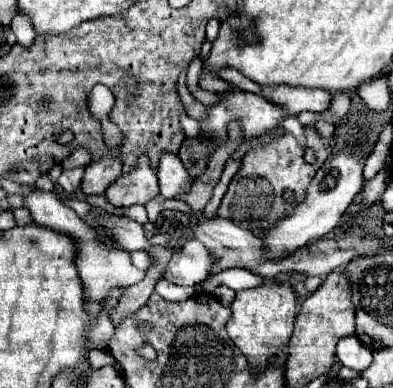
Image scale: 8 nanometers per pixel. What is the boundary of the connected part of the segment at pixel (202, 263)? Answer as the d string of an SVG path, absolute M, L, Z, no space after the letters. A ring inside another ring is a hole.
M188 240L184 248L172 256L166 266L164 278L178 284L178 286L194 286L208 278L212 258L202 242Z

